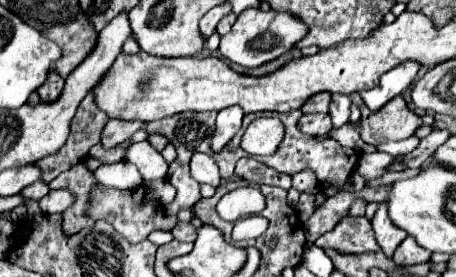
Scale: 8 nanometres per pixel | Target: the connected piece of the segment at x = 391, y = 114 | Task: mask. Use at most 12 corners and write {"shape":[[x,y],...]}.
{"shape":[[395,96],[379,112],[361,110],[359,132],[369,144],[409,138],[421,118]]}

